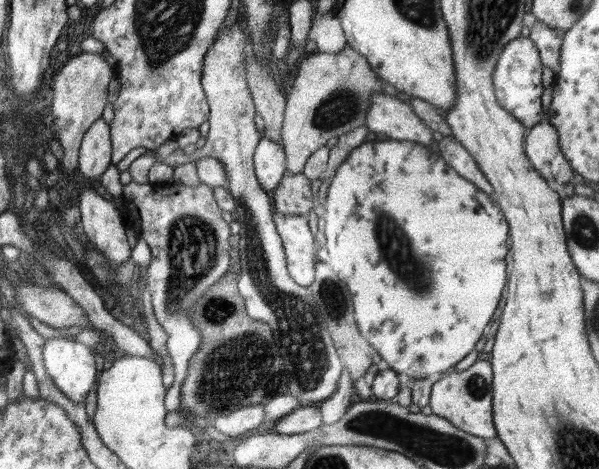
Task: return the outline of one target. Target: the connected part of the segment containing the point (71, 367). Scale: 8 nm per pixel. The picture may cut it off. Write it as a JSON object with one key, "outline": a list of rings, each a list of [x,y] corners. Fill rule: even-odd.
{"outline":[[[49,337],[43,345],[43,364],[55,386],[71,401],[86,402],[96,381],[94,354],[83,342]]]}

